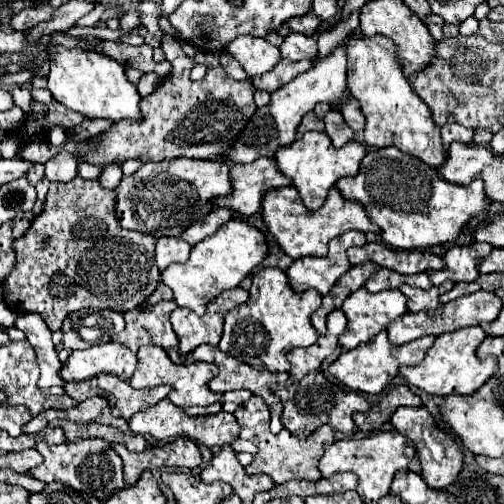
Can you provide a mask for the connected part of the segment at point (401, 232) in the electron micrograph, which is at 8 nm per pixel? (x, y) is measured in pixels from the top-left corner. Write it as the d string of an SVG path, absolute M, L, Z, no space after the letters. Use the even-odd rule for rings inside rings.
M398 147L370 151L360 163L360 173L340 179L336 187L346 199L364 205L368 217L382 229L382 237L388 245L404 251L424 251L458 239L470 219L484 213L488 207L482 179L466 187L448 183L434 167L402 153Z

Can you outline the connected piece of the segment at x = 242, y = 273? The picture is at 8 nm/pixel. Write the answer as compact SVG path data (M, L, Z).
M230 219L214 235L192 247L186 263L172 263L162 271L162 281L174 291L178 307L186 307L198 315L206 313L206 305L226 289L240 285L264 259L268 257L266 235L252 223L242 219Z

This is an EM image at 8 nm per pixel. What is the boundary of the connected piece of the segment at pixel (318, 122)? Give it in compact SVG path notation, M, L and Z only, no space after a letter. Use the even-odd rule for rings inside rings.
M310 111L310 113L304 115L304 119L302 119L300 127L298 127L298 137L300 137L304 131L310 131L310 129L314 129L314 131L324 131L324 123L322 123L322 119L316 117L314 111Z

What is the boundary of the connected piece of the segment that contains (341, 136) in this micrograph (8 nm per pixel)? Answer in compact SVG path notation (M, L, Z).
M330 109L324 117L324 123L326 123L326 135L332 139L334 147L342 147L352 141L354 131L350 131L350 127L346 127L346 121L342 119L342 115L338 111Z

